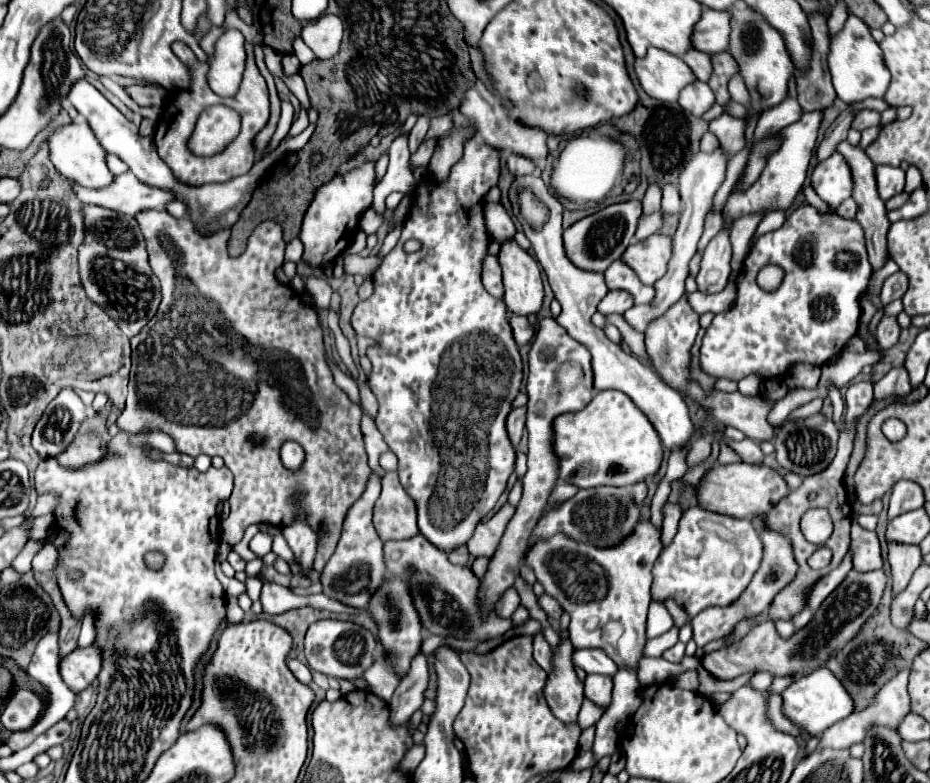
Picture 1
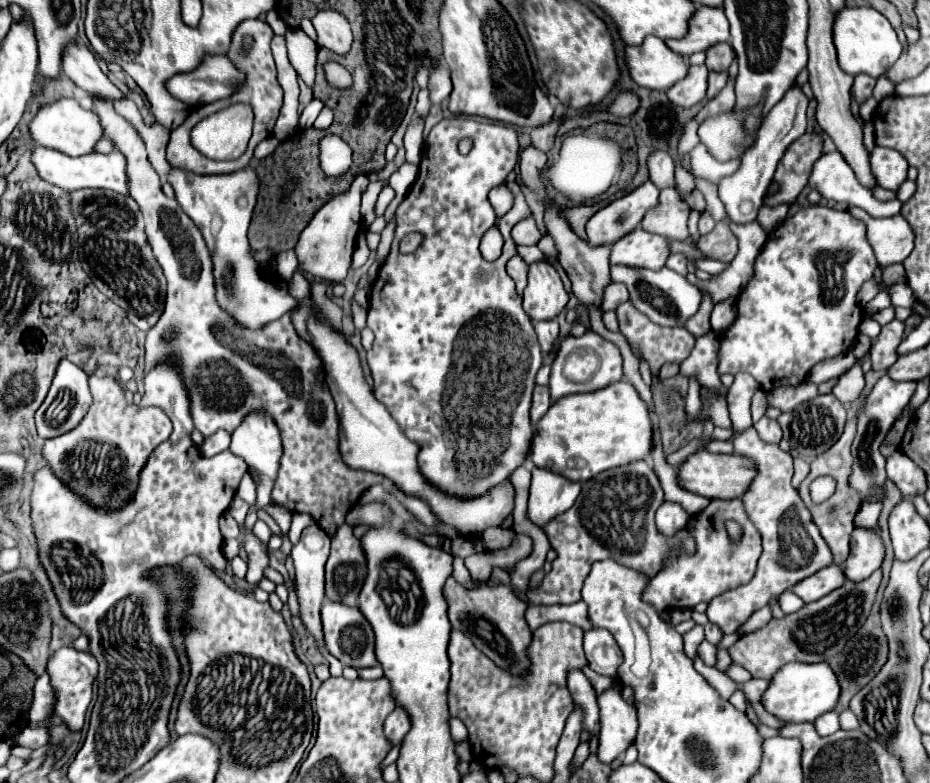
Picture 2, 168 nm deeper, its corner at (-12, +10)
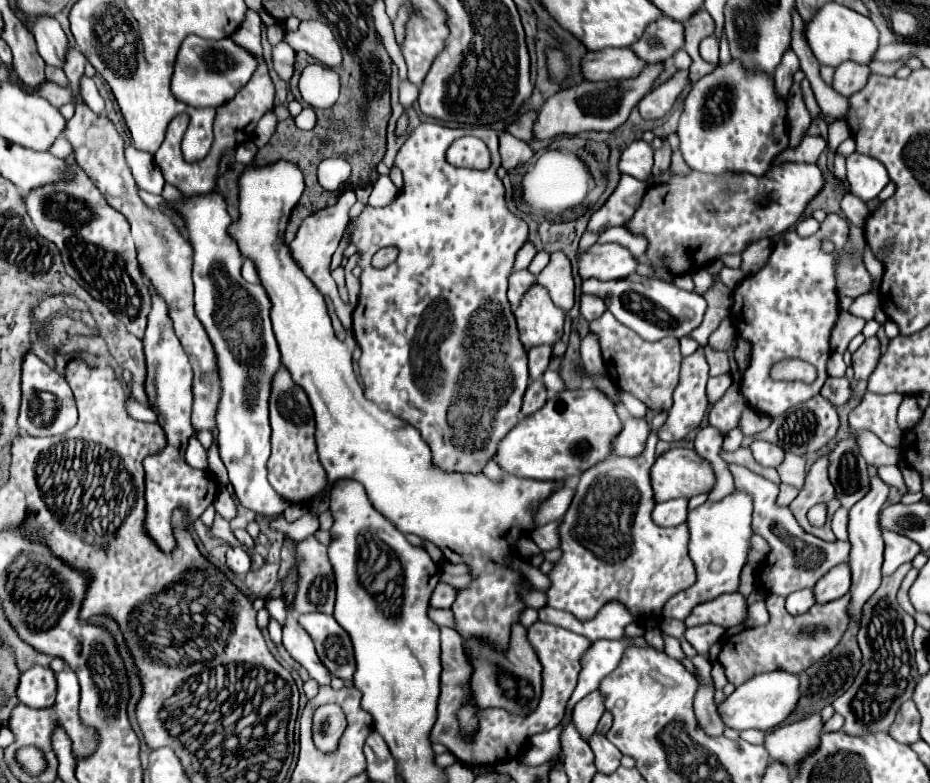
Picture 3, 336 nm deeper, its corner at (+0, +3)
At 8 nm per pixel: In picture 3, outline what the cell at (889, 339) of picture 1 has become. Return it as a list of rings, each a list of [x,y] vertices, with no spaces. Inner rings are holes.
[[[878,337],[866,339],[860,349],[852,355],[852,367],[854,367],[854,377],[856,379],[868,379],[872,371],[878,367],[882,353],[880,353],[880,341]]]

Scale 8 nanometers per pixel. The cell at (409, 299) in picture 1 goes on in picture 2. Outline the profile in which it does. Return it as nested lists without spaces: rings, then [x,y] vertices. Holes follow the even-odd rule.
[[[444,118],[440,120],[428,134],[428,138],[424,140],[424,150],[422,150],[422,160],[420,160],[420,170],[418,170],[418,178],[416,182],[410,186],[406,198],[402,200],[402,204],[396,208],[396,232],[394,232],[394,240],[392,240],[392,248],[390,254],[386,256],[384,264],[378,270],[376,280],[372,282],[370,288],[370,308],[368,308],[368,328],[374,332],[374,344],[368,352],[368,366],[374,378],[374,394],[376,398],[392,412],[394,420],[400,424],[400,428],[404,430],[404,434],[420,444],[420,454],[418,454],[418,466],[420,472],[426,476],[428,482],[432,482],[434,486],[442,488],[448,494],[454,496],[462,496],[462,498],[472,498],[472,496],[482,496],[486,494],[490,488],[494,488],[496,484],[504,482],[506,478],[510,478],[510,472],[514,468],[518,468],[520,464],[524,464],[528,448],[530,448],[530,440],[532,440],[532,422],[530,422],[530,404],[532,404],[532,390],[536,386],[536,372],[542,366],[542,352],[536,340],[536,332],[534,326],[528,318],[528,314],[522,308],[522,298],[516,294],[516,288],[512,284],[512,278],[506,272],[506,262],[516,256],[516,244],[510,236],[510,228],[516,226],[516,222],[530,218],[532,212],[524,200],[524,194],[520,190],[518,184],[508,184],[512,194],[514,194],[514,206],[502,216],[496,218],[496,212],[492,208],[492,204],[488,202],[488,192],[502,184],[508,176],[508,172],[516,166],[518,162],[518,138],[516,138],[516,130],[506,126],[506,124],[498,124],[498,122],[476,122],[476,120],[462,120],[462,118]],[[470,136],[474,140],[474,146],[470,150],[470,154],[462,156],[458,152],[458,140]],[[496,226],[502,236],[504,236],[504,252],[500,254],[498,260],[494,262],[486,262],[480,254],[480,240],[482,236]],[[406,232],[420,232],[424,236],[422,244],[416,248],[416,252],[412,254],[400,254],[398,252],[398,242],[406,236]]]

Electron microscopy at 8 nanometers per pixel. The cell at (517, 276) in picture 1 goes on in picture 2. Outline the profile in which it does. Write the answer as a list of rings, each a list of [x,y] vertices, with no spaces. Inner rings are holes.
[[[548,262],[530,264],[528,286],[524,290],[524,310],[532,322],[554,320],[564,312],[570,294],[564,290],[560,274]]]

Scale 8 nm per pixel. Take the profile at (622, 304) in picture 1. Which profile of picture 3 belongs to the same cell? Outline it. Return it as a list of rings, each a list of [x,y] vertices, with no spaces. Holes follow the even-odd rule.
[[[582,295],[580,297],[580,313],[586,321],[598,319],[606,311],[606,303],[598,295]]]

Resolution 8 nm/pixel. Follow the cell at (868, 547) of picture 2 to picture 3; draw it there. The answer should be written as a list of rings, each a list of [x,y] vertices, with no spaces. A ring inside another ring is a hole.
[[[840,563],[840,565],[832,567],[820,579],[820,583],[816,583],[816,587],[814,587],[816,603],[828,603],[828,601],[840,599],[842,595],[848,593],[850,581],[852,581],[852,575],[850,575],[850,565],[848,563]]]

